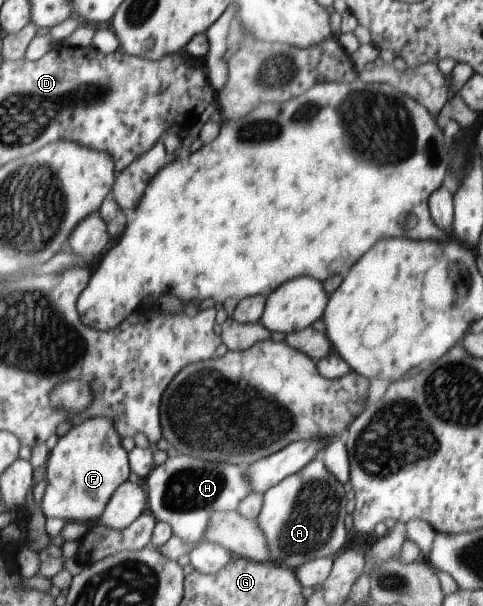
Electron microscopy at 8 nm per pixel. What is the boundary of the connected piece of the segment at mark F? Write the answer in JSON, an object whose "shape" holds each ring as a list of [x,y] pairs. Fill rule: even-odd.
{"shape":[[[92,418],[74,426],[51,450],[47,464],[46,488],[40,508],[45,517],[93,525],[107,510],[112,496],[132,474],[130,455],[124,449],[114,421]]]}

